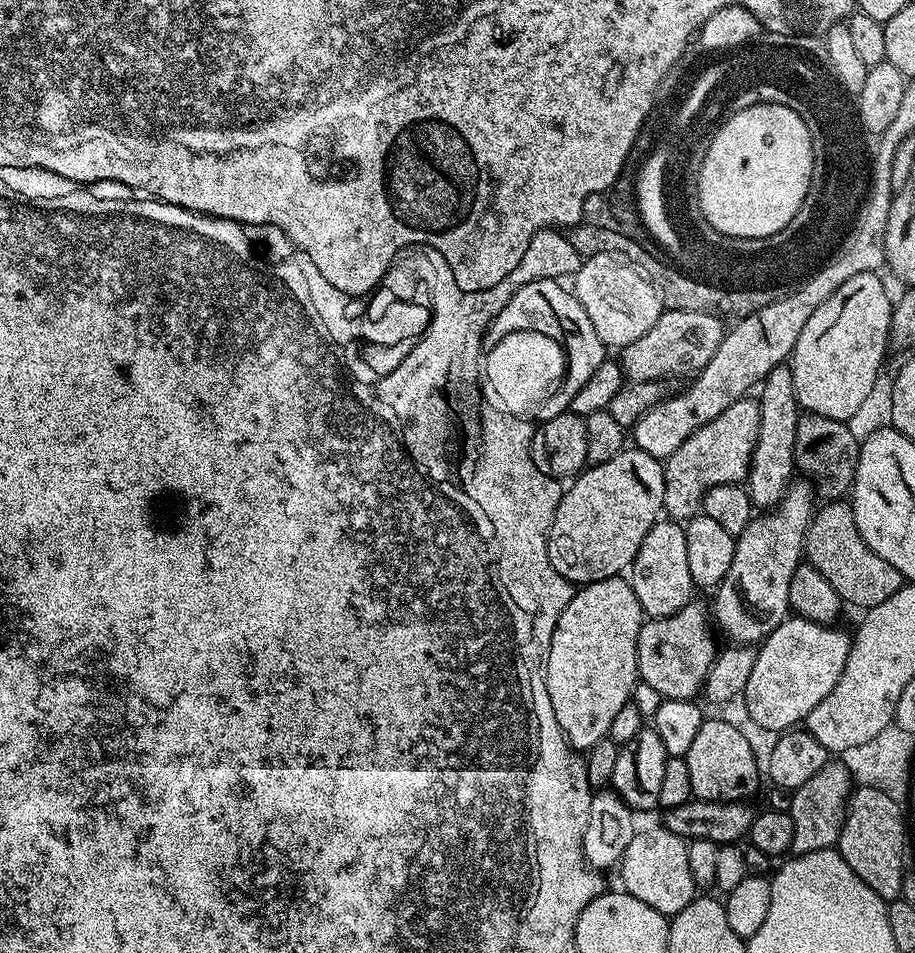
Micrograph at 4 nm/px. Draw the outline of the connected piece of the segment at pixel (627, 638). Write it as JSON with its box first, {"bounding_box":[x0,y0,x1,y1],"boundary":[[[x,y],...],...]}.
{"bounding_box":[544,575,646,750],"boundary":[[[619,575],[608,577],[602,581],[594,581],[583,585],[573,596],[566,606],[566,610],[562,610],[562,614],[556,623],[556,629],[552,635],[552,641],[548,647],[548,655],[544,666],[544,681],[546,682],[546,690],[550,694],[550,706],[554,706],[554,714],[558,726],[564,732],[564,737],[568,743],[577,750],[589,750],[594,747],[598,741],[608,736],[610,730],[610,722],[614,722],[614,718],[618,715],[618,710],[622,710],[622,706],[628,704],[632,699],[632,691],[638,685],[638,634],[643,626],[646,617],[642,606],[638,602],[638,598],[634,594],[631,583],[627,579],[621,578]]]}

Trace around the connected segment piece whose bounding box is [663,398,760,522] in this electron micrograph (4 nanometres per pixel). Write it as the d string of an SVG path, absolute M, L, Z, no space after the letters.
M745 398L726 406L718 418L706 422L663 461L665 472L665 500L663 511L677 522L687 522L701 511L704 495L714 486L740 484L748 479L754 446L758 442L760 405Z

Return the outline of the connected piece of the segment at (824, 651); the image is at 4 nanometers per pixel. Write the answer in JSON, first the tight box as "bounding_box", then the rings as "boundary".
{"bounding_box":[742,615,852,734],"boundary":[[[793,615],[783,620],[775,630],[759,645],[754,662],[754,671],[750,673],[750,682],[746,682],[742,703],[748,716],[760,728],[771,734],[780,734],[792,730],[799,722],[807,721],[810,710],[834,690],[838,678],[842,678],[842,670],[846,666],[846,658],[850,654],[852,636],[844,633],[840,626],[829,626],[810,622],[806,618]]]}

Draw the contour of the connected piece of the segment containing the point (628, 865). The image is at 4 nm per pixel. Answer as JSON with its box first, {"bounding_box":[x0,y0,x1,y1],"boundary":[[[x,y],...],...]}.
{"bounding_box":[618,827,698,916],"boundary":[[[641,827],[630,838],[630,846],[626,846],[626,854],[618,865],[623,891],[628,892],[638,902],[646,902],[646,906],[654,906],[663,916],[677,916],[684,907],[697,895],[698,889],[694,878],[690,878],[690,865],[686,859],[688,841],[674,834],[669,828]]]}

